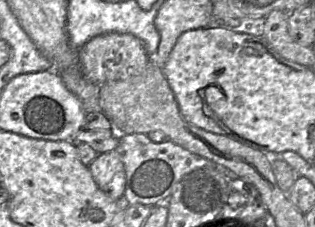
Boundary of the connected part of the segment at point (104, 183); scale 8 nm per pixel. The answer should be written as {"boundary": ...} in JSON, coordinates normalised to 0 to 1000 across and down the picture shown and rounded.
{"boundary":[[[368,661],[311,678],[279,731],[308,819],[359,881],[387,881],[400,819],[400,758]]]}

